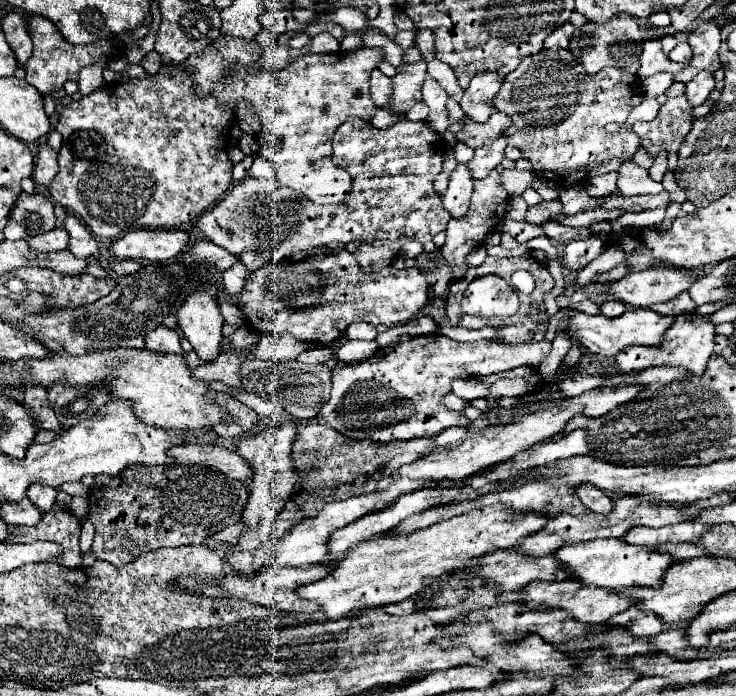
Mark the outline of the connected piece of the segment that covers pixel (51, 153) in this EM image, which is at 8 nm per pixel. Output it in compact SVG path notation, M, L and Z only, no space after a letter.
M41 142L39 154L37 154L37 164L35 164L35 170L31 174L37 190L43 192L51 184L55 174L57 174L57 152L53 148L49 148L45 142Z

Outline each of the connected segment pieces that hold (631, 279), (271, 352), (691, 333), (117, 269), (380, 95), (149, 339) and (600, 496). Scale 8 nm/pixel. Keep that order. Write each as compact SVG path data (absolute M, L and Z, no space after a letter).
M647 268L631 272L615 286L607 288L607 296L631 306L649 308L657 302L667 302L679 292L689 290L693 282L705 276L705 270L679 270L679 268Z
M279 334L273 340L269 340L269 336L263 336L249 350L255 354L255 358L261 358L261 360L285 360L285 358L295 360L303 350L307 350L307 344L299 342L291 334L287 334L287 336Z
M695 312L681 314L681 318L675 318L673 326L667 330L663 344L659 346L629 346L629 350L623 350L617 354L617 364L621 372L639 372L653 366L681 366L687 368L691 374L701 376L705 372L707 360L713 354L715 346L715 324L709 320L709 316L699 316Z
M115 260L115 262L109 264L109 270L115 272L115 274L119 274L119 276L133 274L133 272L137 272L139 268L141 268L141 264L135 262L135 260Z
M373 70L371 74L371 94L373 94L373 100L381 106L385 106L393 94L391 78L387 78L381 70Z
M163 324L145 336L145 346L149 350L163 352L163 354L183 354L183 348L179 344L179 332Z
M589 488L589 492L591 492L591 498L587 498L589 510L603 512L603 514L607 514L607 512L613 510L613 506L611 506L613 498L609 494L605 494L603 490L597 490L597 488Z

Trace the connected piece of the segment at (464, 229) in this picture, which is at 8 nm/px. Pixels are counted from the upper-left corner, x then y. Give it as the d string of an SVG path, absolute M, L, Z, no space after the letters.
M497 170L491 172L491 176L487 176L483 180L475 180L473 184L475 186L473 186L473 196L471 196L471 208L469 208L465 218L449 222L449 226L447 226L447 240L445 240L443 248L441 248L441 254L453 268L455 278L460 277L466 271L466 258L473 251L473 248L481 246L483 240L487 238L487 234L491 234L503 222L509 203L509 194L501 186Z

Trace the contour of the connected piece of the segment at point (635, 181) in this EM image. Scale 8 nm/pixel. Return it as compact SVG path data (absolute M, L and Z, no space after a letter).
M627 160L619 168L619 182L617 192L623 196L637 196L637 194L659 194L663 190L661 182L651 180L649 170L641 168L633 160Z

